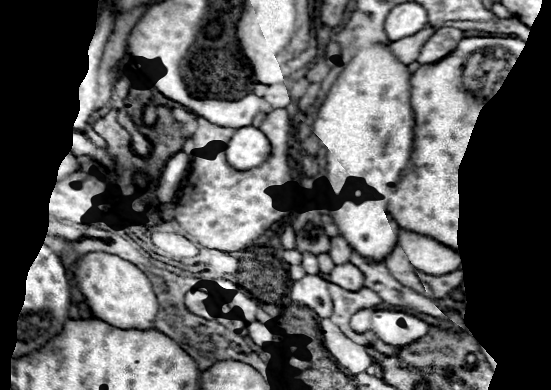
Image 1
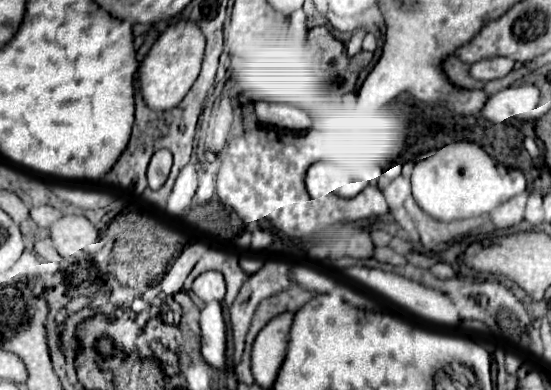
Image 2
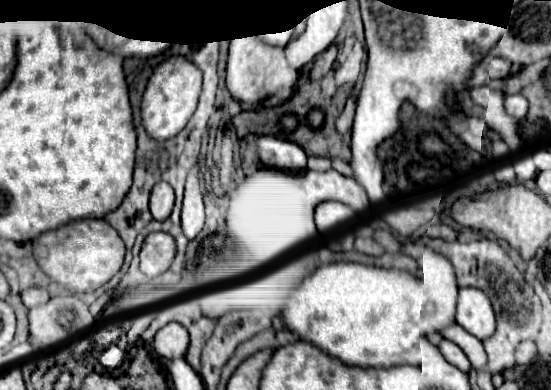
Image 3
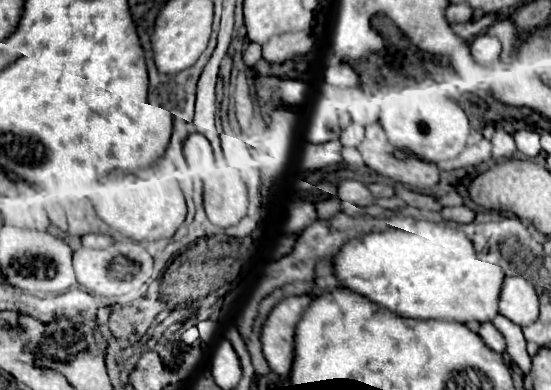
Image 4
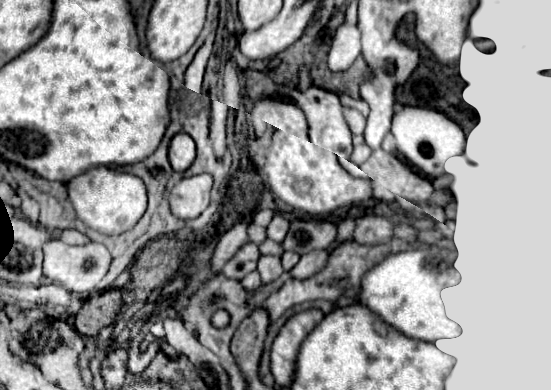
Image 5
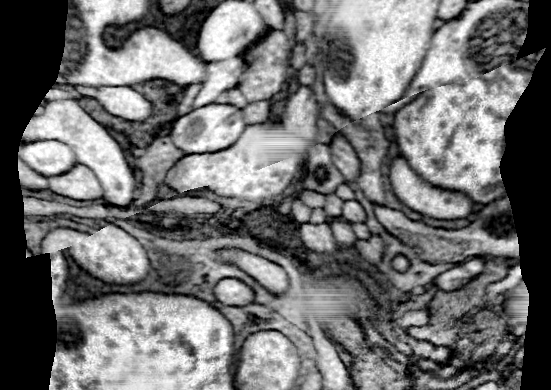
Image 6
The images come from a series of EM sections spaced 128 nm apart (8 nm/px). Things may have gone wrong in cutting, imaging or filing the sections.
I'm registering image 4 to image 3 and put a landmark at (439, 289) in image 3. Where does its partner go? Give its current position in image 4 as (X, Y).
(471, 276)

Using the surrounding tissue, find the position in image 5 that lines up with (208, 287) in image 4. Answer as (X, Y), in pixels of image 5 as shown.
(160, 281)

